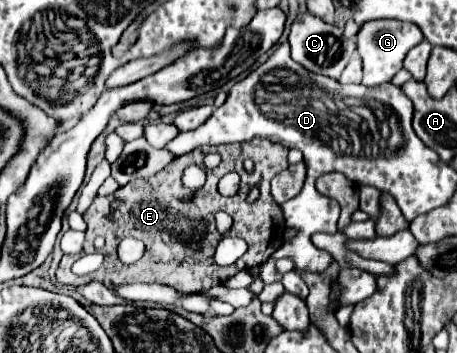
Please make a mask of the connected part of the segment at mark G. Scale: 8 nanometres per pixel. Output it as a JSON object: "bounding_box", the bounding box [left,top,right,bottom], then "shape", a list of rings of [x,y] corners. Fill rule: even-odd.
{"bounding_box":[357,19,423,87],"shape":[[[377,19],[367,21],[361,31],[357,33],[357,49],[363,59],[363,85],[373,87],[391,81],[391,77],[401,69],[401,61],[413,49],[423,41],[423,33],[415,23],[397,21],[397,19]]]}

